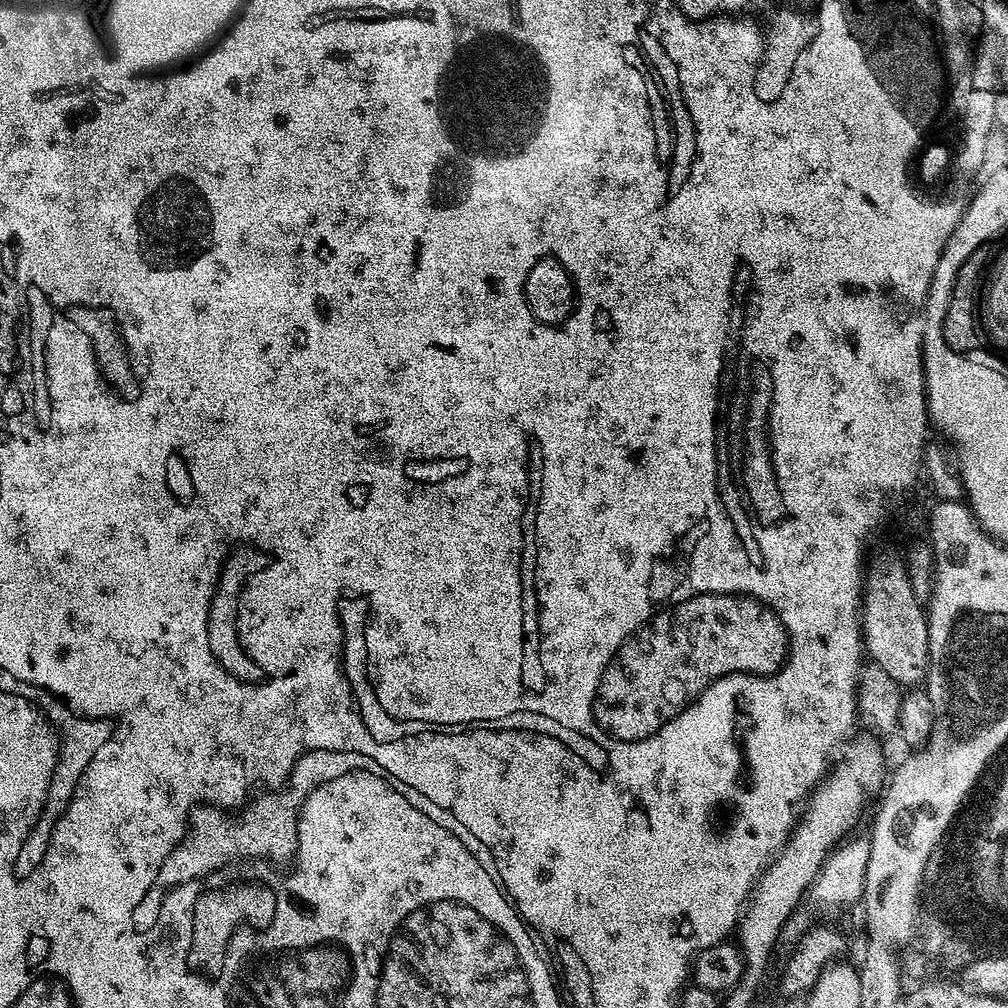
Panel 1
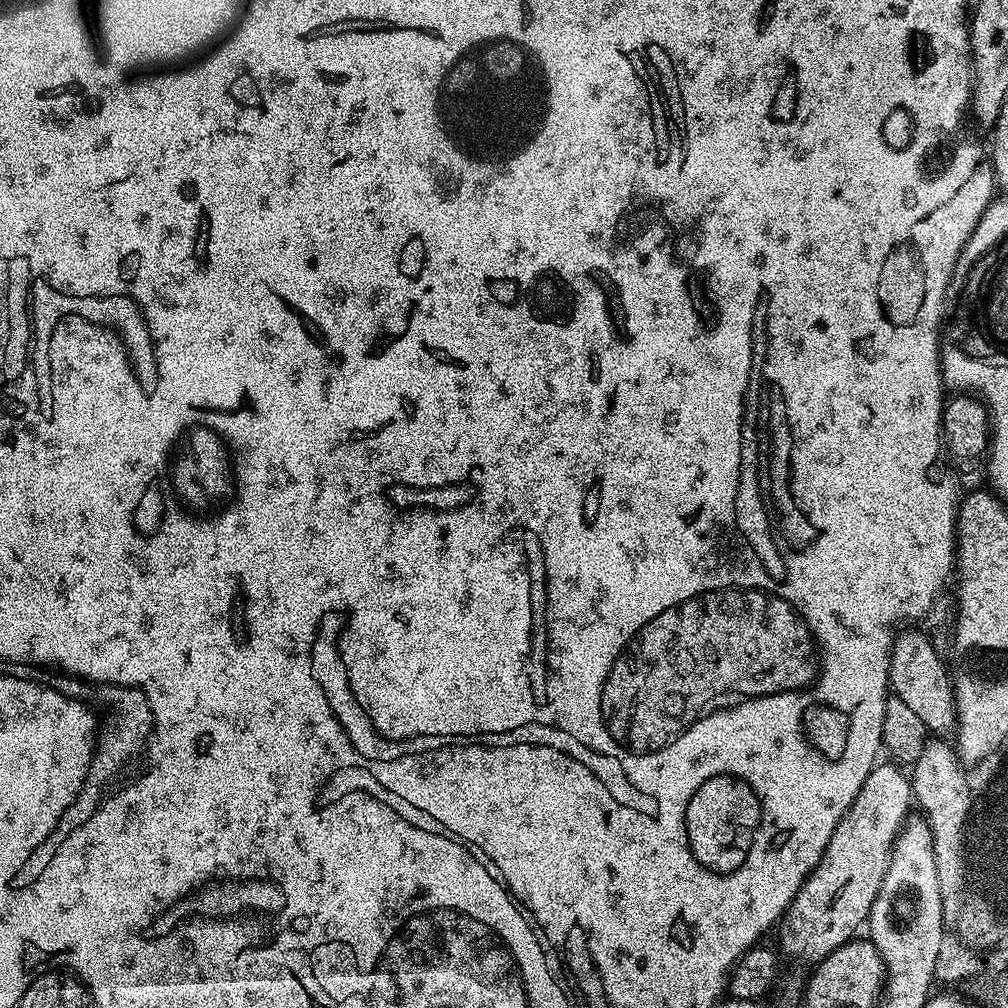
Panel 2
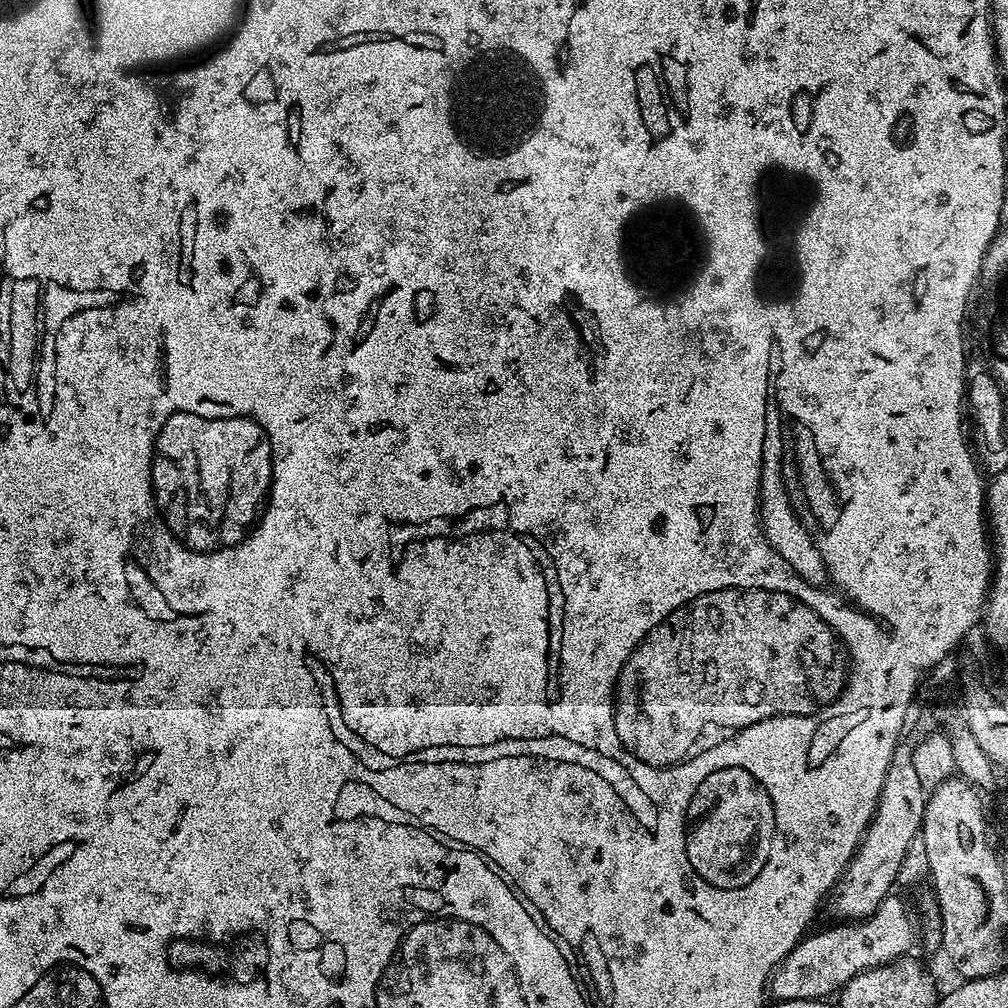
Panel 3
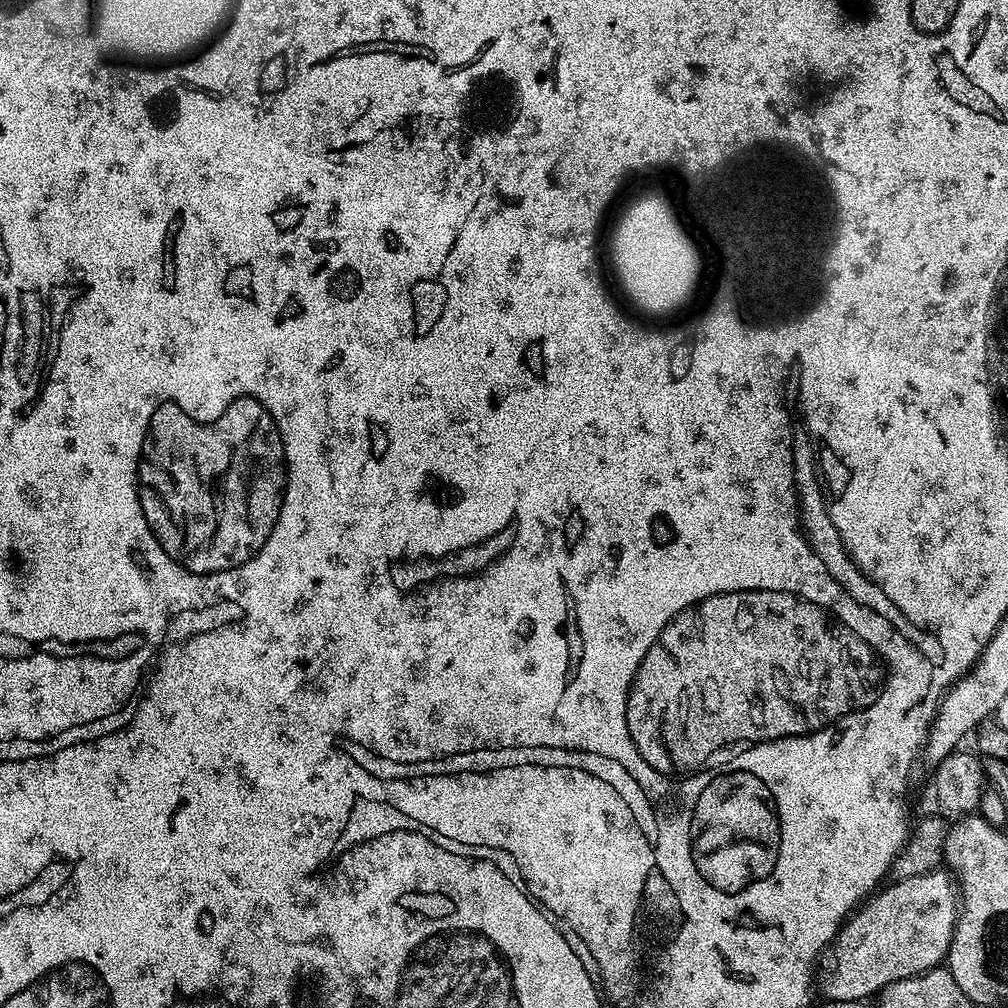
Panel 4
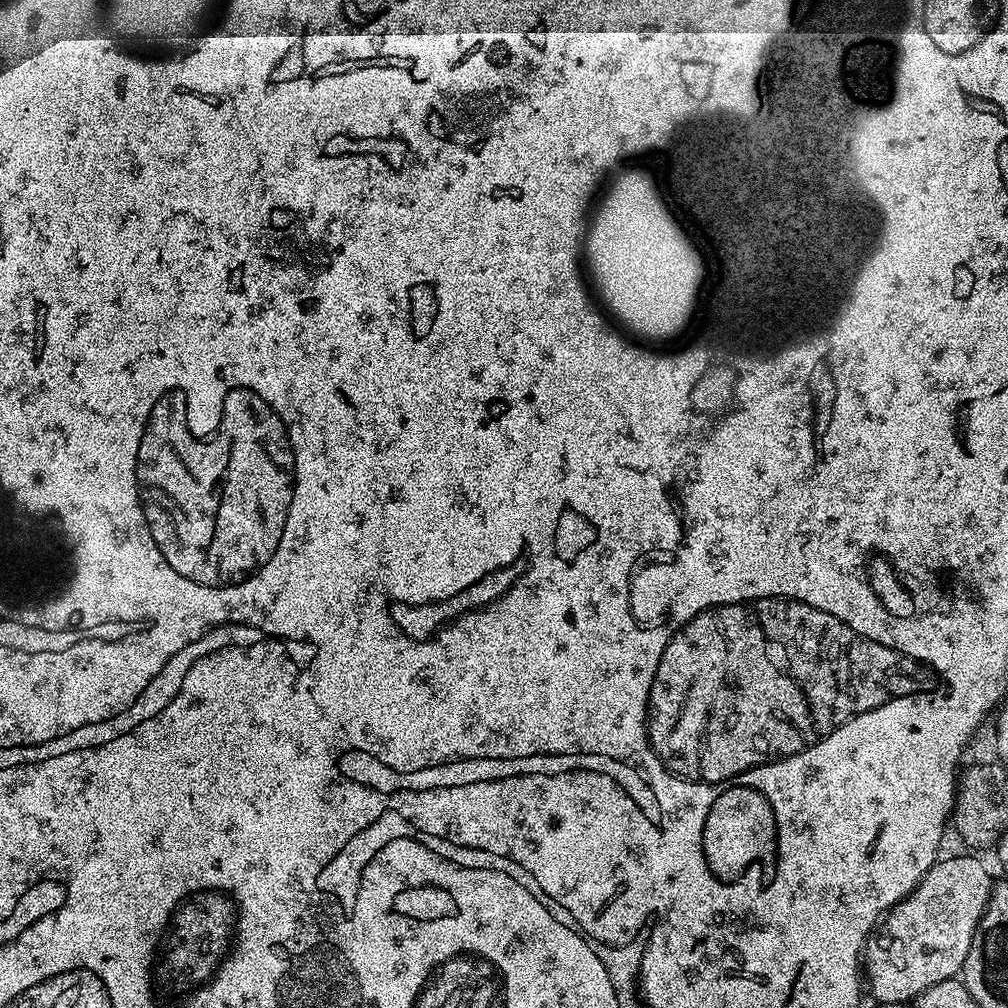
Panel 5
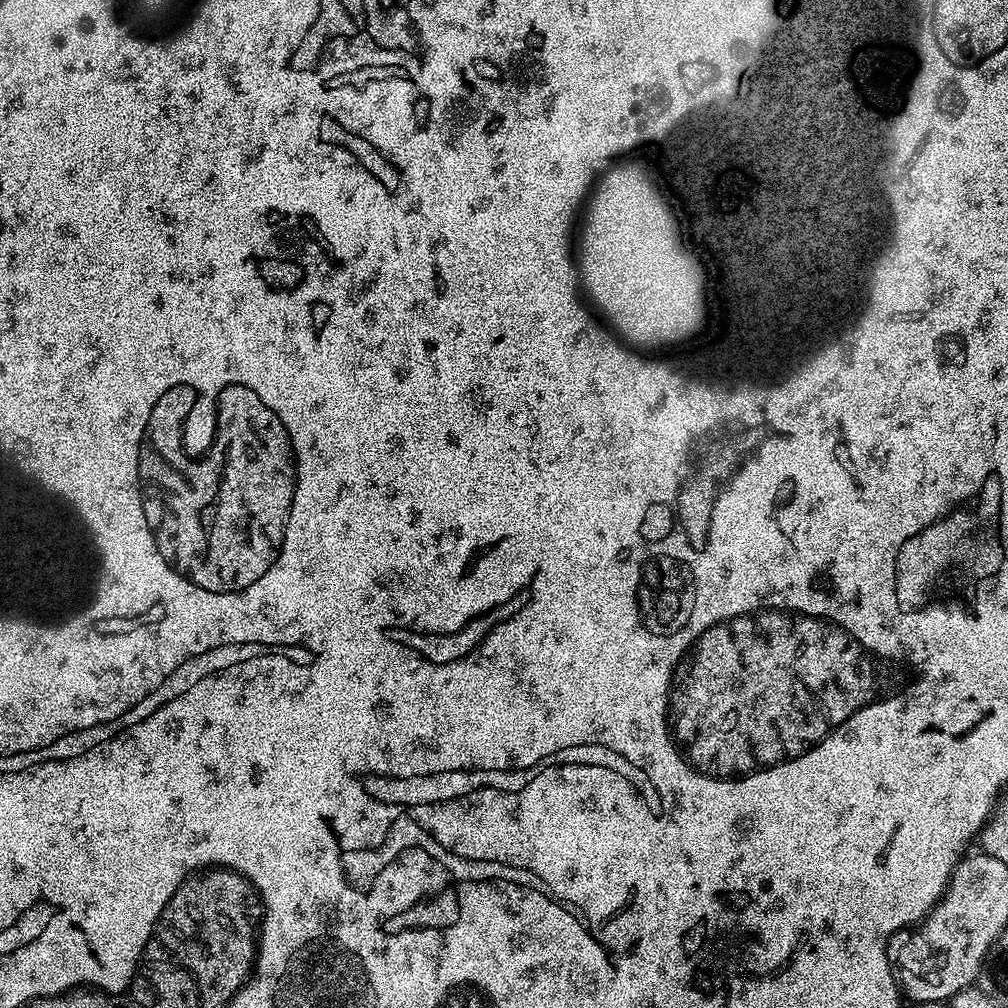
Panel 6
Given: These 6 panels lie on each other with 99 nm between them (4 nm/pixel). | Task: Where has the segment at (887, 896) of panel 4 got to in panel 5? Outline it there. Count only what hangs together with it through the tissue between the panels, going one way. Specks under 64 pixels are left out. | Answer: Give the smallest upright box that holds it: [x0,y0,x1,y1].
[862,854,994,1005]

